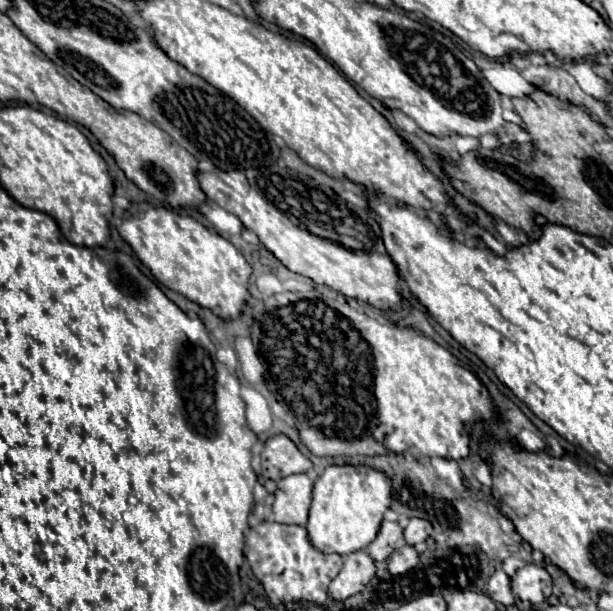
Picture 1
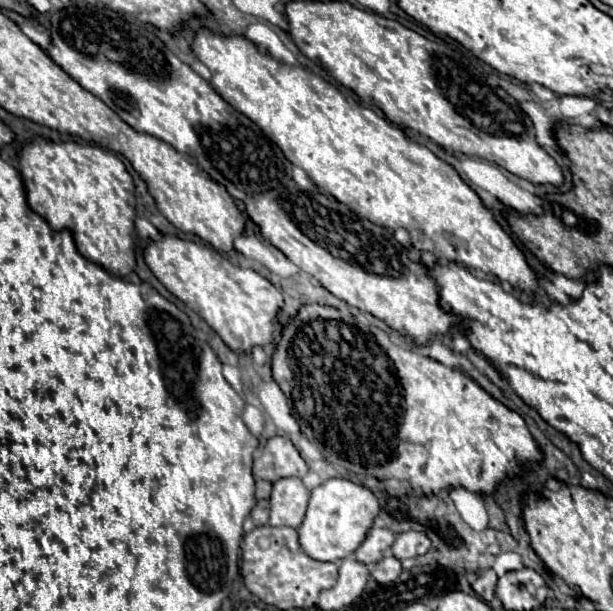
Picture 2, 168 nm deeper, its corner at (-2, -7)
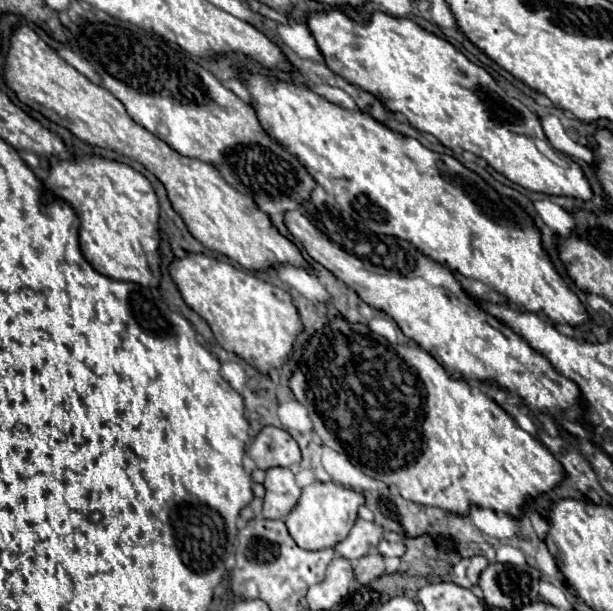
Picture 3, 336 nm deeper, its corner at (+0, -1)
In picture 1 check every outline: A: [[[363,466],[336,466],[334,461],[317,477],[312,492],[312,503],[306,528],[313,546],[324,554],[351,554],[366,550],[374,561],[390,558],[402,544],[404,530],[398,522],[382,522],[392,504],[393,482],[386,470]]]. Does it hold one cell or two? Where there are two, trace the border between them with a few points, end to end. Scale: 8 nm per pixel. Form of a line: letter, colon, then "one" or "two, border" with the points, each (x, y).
A: two, border (382, 522), (375, 537), (364, 548)

